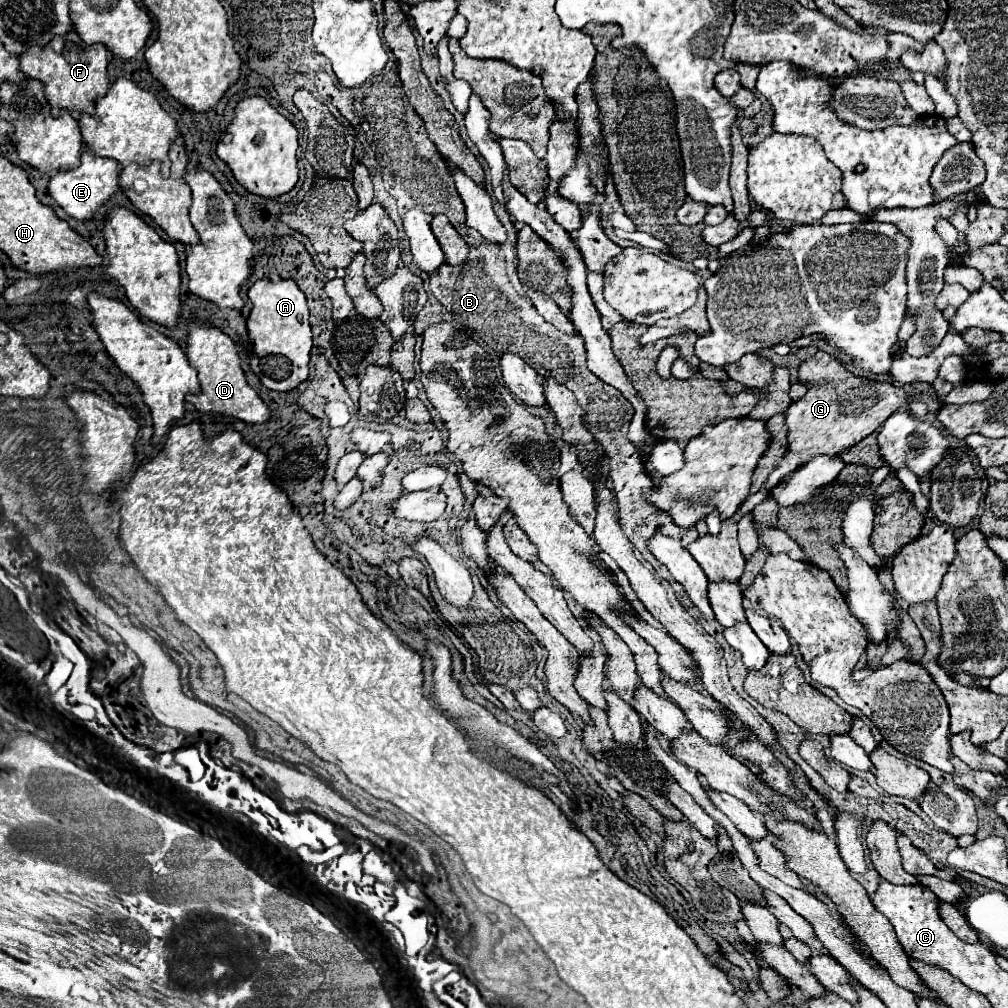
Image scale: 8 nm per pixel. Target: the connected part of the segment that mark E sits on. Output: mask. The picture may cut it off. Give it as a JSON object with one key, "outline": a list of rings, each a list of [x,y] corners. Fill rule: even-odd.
{"outline":[[[86,146],[82,150],[78,168],[52,172],[50,182],[48,182],[48,192],[66,210],[66,214],[70,214],[76,220],[88,220],[88,218],[92,218],[92,214],[96,212],[98,206],[102,206],[116,192],[120,192],[120,186],[118,186],[120,168],[122,166],[118,162],[112,162],[112,158],[100,158],[100,156],[92,154],[92,150],[88,150],[88,146]]]}

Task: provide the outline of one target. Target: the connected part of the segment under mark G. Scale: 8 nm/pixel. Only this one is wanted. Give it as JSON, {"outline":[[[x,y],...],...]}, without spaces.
{"outline":[[[816,352],[812,358],[808,358],[800,366],[798,374],[808,392],[800,400],[792,402],[786,412],[788,452],[764,482],[762,488],[766,490],[778,486],[788,472],[796,470],[816,454],[838,456],[840,450],[846,450],[852,444],[860,442],[864,436],[872,434],[888,418],[888,414],[916,400],[916,396],[912,396],[906,388],[852,374],[850,370],[846,370],[846,364],[842,360],[826,352]]]}

